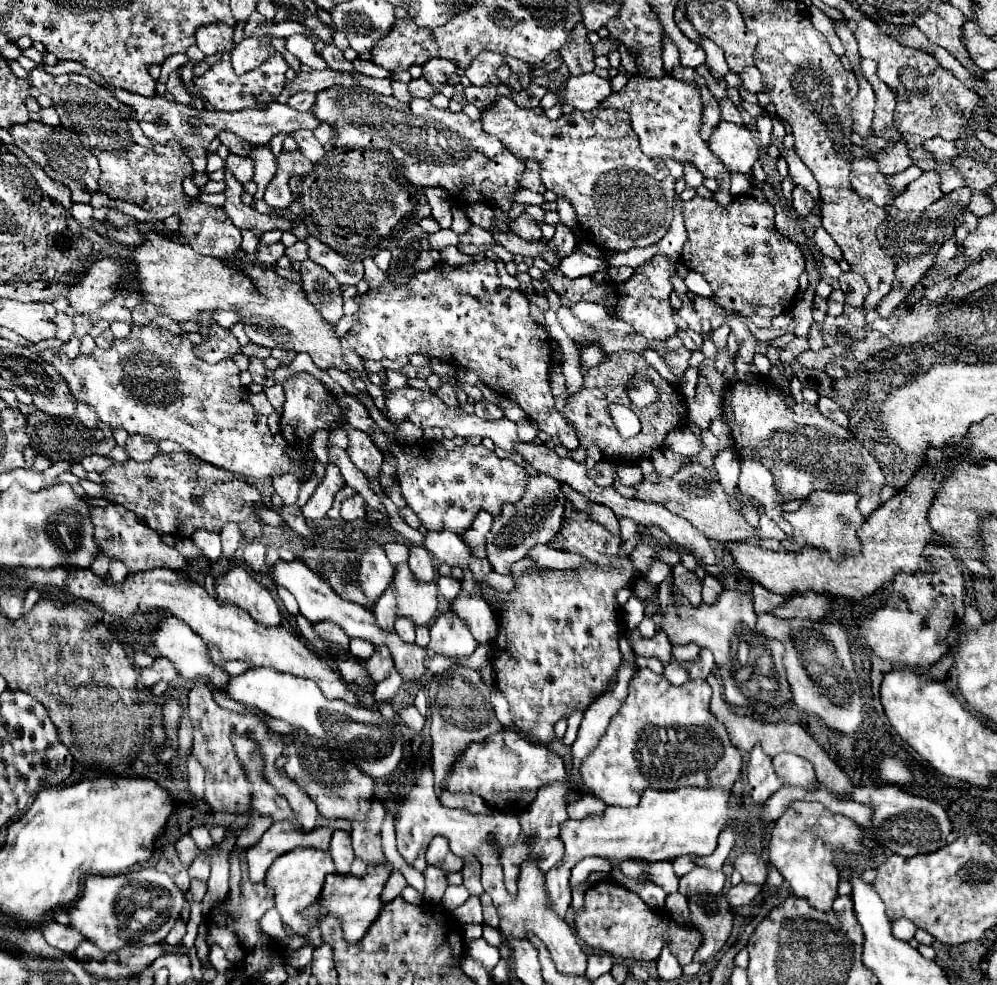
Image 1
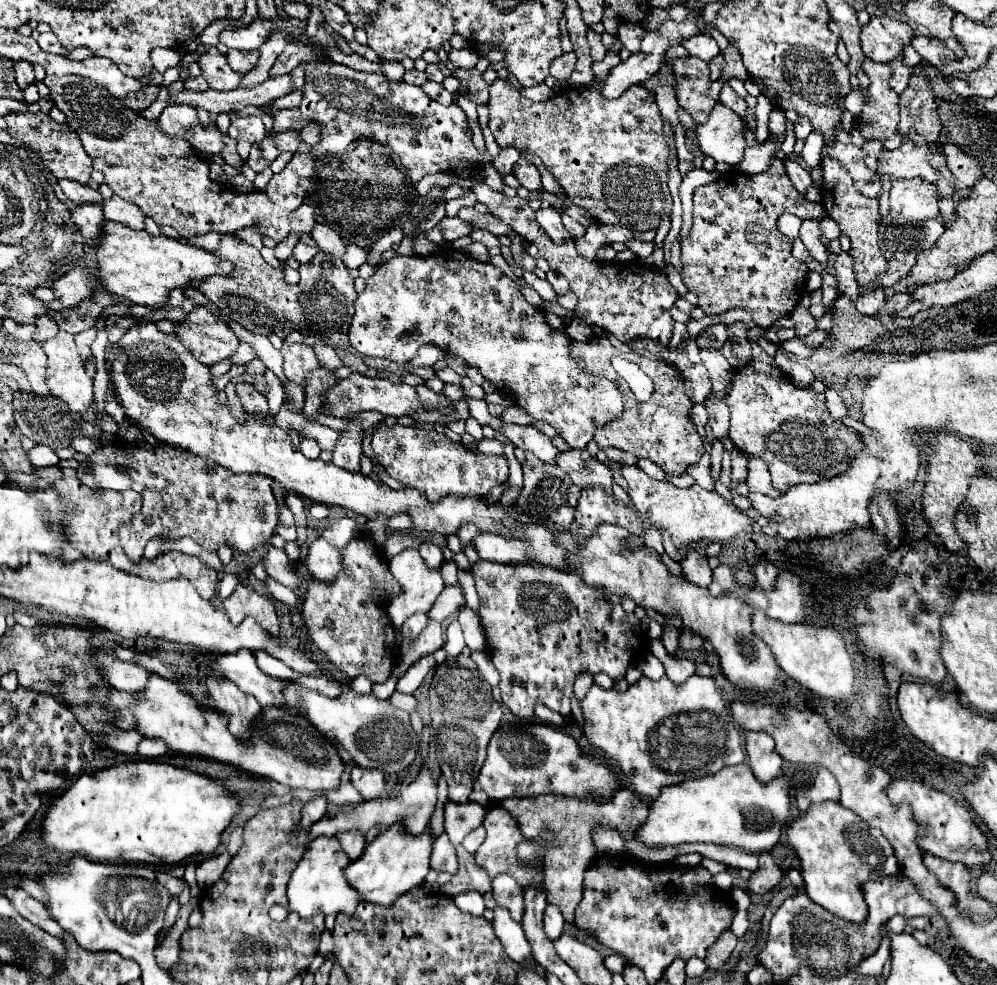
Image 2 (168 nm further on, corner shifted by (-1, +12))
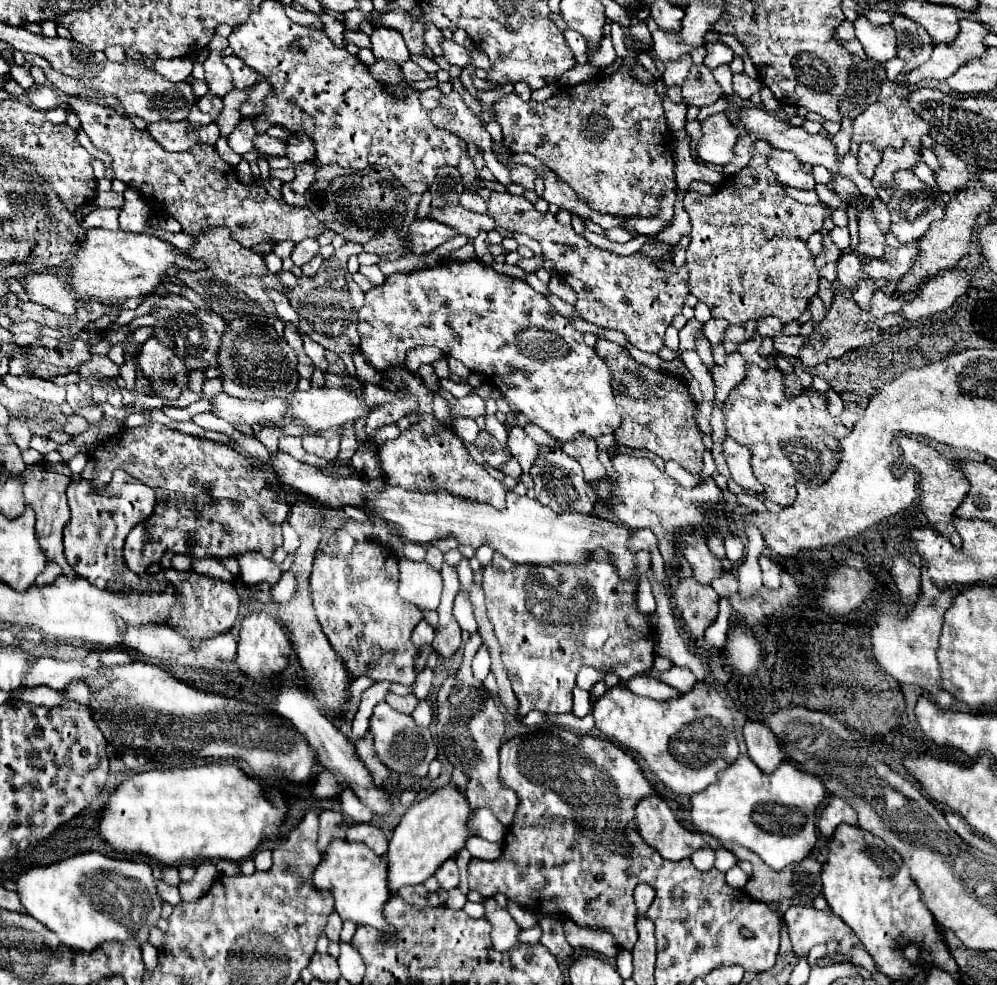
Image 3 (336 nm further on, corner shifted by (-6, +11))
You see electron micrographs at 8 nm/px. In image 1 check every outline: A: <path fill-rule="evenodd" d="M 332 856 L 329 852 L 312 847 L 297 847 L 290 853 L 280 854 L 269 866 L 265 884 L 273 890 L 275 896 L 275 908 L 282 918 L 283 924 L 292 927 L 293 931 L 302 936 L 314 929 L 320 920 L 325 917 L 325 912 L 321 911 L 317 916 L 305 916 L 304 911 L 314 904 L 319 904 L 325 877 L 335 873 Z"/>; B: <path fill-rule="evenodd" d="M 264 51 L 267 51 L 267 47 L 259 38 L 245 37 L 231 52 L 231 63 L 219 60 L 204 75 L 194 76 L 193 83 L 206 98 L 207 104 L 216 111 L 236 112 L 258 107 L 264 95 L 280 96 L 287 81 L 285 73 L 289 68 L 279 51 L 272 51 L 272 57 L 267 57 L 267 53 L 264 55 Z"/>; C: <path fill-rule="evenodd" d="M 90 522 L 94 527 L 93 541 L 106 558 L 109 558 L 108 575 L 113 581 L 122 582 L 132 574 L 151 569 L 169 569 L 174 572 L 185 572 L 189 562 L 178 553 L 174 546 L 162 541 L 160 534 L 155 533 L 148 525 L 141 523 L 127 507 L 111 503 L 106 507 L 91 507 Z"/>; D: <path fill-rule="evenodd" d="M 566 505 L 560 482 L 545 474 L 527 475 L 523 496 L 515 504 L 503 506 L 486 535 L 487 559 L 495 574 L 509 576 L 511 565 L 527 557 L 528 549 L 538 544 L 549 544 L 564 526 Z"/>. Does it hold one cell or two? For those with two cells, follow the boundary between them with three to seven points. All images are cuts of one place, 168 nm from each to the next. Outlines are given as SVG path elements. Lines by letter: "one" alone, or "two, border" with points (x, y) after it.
A: one
B: two, border (266, 56), (258, 66), (238, 75), (233, 70), (231, 63)
C: two, border (110, 560), (113, 558), (121, 560), (127, 568), (128, 575)
D: one

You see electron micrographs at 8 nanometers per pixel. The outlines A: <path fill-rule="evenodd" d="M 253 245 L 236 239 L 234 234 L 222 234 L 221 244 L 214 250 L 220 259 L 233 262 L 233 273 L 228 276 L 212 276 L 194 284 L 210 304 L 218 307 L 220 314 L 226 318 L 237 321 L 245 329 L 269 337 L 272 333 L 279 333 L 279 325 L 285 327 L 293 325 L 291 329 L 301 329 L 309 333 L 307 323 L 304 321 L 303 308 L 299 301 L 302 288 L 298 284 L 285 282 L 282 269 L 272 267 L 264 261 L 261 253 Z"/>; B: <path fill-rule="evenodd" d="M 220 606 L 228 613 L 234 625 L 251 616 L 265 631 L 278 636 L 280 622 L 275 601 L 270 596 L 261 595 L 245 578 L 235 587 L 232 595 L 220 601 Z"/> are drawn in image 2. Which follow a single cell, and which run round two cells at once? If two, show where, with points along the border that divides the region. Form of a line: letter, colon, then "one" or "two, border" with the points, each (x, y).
A: one
B: one

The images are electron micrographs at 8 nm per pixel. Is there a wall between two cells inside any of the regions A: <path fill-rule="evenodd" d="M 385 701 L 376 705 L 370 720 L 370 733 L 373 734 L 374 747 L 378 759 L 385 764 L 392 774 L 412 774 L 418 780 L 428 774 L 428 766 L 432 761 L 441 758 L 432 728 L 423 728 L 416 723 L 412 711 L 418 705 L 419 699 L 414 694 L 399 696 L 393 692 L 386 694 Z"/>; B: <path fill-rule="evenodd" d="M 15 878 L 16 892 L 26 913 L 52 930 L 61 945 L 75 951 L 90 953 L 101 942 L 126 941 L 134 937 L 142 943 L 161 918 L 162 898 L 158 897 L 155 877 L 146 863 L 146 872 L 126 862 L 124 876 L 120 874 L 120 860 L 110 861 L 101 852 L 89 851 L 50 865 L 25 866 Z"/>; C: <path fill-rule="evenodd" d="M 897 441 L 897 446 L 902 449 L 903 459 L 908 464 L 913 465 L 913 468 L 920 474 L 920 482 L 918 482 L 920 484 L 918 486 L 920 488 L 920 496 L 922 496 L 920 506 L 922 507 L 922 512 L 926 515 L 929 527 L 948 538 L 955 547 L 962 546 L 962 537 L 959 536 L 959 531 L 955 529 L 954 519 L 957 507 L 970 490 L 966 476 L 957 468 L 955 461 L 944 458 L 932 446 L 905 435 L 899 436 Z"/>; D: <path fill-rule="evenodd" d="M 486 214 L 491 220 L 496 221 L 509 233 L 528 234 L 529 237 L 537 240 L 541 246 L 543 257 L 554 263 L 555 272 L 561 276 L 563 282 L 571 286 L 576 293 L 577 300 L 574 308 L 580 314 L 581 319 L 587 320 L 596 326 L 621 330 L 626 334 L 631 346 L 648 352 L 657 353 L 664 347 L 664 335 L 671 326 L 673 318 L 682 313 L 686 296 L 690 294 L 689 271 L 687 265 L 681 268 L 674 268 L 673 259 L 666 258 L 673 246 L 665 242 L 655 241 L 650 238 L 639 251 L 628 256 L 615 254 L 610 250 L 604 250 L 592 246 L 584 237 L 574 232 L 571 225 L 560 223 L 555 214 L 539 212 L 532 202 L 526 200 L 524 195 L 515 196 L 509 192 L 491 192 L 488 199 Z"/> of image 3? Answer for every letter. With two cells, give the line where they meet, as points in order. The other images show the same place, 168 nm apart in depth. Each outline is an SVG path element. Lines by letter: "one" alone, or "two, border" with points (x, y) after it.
A: two, border (385, 700), (394, 709), (411, 715)
B: one
C: one
D: one

